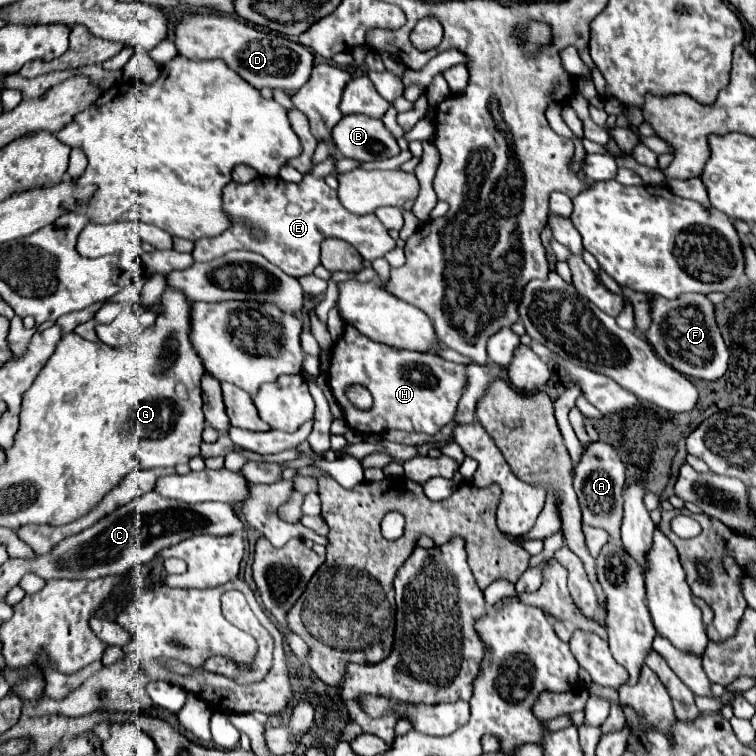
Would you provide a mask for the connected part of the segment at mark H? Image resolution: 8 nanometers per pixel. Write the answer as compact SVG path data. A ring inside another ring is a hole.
M346 324L340 340L332 346L328 368L330 390L344 412L346 424L362 434L384 434L388 430L408 430L436 434L448 424L464 394L468 376L464 364L448 362L440 356L420 354L410 350L390 348L360 334L352 324ZM348 384L362 384L370 390L374 406L370 410L354 408L344 390Z

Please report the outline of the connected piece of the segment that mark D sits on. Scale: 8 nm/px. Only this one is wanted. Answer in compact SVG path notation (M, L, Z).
M178 12L174 24L174 44L180 56L190 60L214 60L220 58L240 74L248 84L262 90L264 86L278 88L284 92L296 92L308 82L312 74L314 58L308 48L288 40L284 36L274 36L274 32L250 26L234 16L206 14L206 12Z

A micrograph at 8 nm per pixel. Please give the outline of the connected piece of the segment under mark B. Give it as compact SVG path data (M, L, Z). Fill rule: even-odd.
M344 116L332 128L332 140L342 156L360 162L386 160L400 152L396 138L370 116Z

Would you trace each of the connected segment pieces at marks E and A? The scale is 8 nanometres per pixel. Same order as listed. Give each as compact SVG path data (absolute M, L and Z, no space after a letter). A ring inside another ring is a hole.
M326 158L324 162L316 164L310 174L302 178L300 184L284 182L282 178L266 178L258 176L248 184L230 182L224 186L224 210L232 216L234 226L226 232L222 232L216 238L202 238L194 242L194 260L196 262L210 262L214 258L224 256L230 250L252 250L262 254L268 262L284 270L286 274L300 278L304 274L312 274L312 270L320 264L320 242L324 238L340 238L352 244L364 260L374 260L390 252L396 241L384 224L374 214L352 214L348 212L336 196L336 190L332 190L324 180L322 174L334 174L336 158ZM242 220L258 226L266 232L264 240L254 240L248 236L248 240L242 240Z
M592 442L588 448L584 448L582 458L574 468L574 490L580 500L584 524L604 528L612 538L620 536L624 480L626 480L626 466L610 444Z

